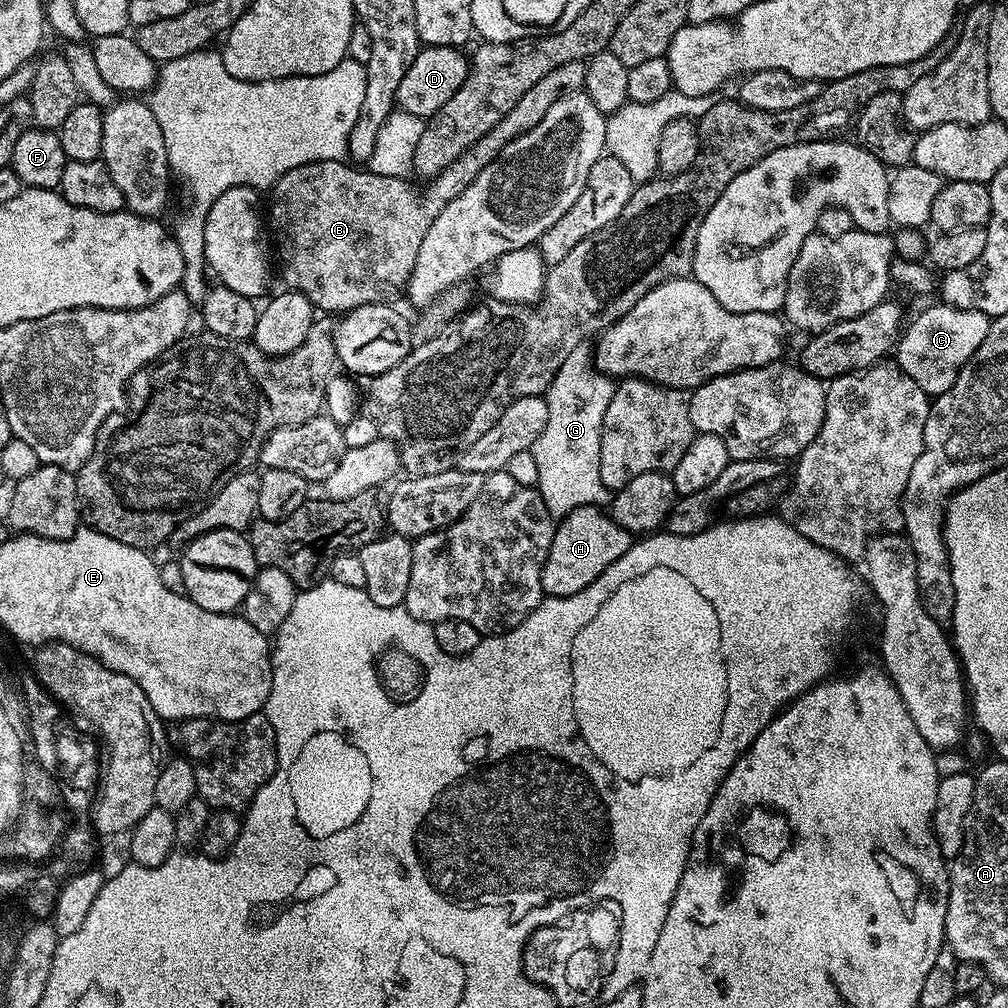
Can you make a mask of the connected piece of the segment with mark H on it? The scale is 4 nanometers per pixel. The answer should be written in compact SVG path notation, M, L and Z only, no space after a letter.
M583 507L573 510L557 523L554 542L542 570L542 586L545 597L578 594L594 582L622 554L631 550L633 533L621 528L607 511L599 507Z

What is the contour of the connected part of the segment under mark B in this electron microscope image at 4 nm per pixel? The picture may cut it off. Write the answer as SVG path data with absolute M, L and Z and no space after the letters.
M575 60L574 62L562 62L562 66L557 66L554 70L550 70L550 74L545 74L542 78L538 78L538 82L534 82L534 86L530 86L530 90L526 90L526 94L522 94L522 98L518 98L518 102L514 102L514 106L510 110L510 114L506 114L506 118L502 118L502 122L498 122L498 126L494 126L494 130L490 130L486 134L482 134L482 138L478 138L478 142L474 142L474 146L470 146L470 150L466 150L458 158L454 158L454 162L450 162L450 166L446 166L446 170L442 170L436 176L431 177L427 181L425 188L415 188L411 184L411 179L402 176L379 176L371 170L363 170L359 172L356 168L347 168L343 159L339 160L315 160L309 164L302 166L294 166L294 170L290 170L286 174L282 174L282 178L277 180L270 189L270 195L276 201L272 204L268 216L272 219L272 228L276 231L276 244L280 247L280 272L284 275L284 280L289 289L302 293L312 304L313 309L322 311L324 314L332 314L328 312L336 312L335 314L343 314L349 312L352 308L358 306L366 306L367 304L386 304L395 301L395 296L405 291L408 287L408 279L412 277L414 266L418 262L418 250L422 247L422 238L426 238L426 230L430 230L430 226L434 222L434 218L438 218L438 214L442 214L442 210L446 210L446 206L450 206L450 202L454 202L454 198L458 198L458 194L462 194L462 190L466 190L466 186L470 186L470 182L474 182L474 178L478 178L478 174L482 174L482 170L490 162L494 162L494 158L498 158L498 154L504 147L514 138L518 138L526 130L530 130L538 122L542 122L542 118L546 115L546 110L550 110L550 106L554 106L554 102L558 102L558 98L567 96L569 92L581 91L584 87L584 79L586 78L587 63L584 60Z

